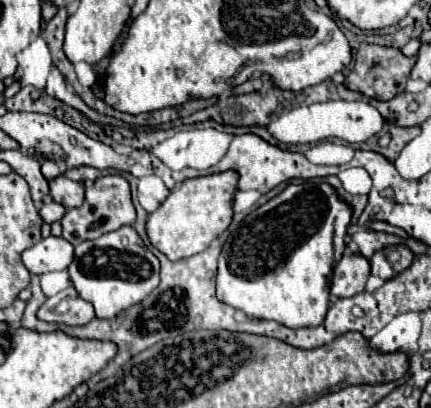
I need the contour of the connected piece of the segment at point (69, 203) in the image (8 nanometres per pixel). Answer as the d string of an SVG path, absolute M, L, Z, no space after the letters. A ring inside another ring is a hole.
M57 176L53 180L49 180L49 190L55 202L63 204L67 210L69 208L77 208L83 204L85 196L83 196L83 184L81 182L73 182L67 176Z

